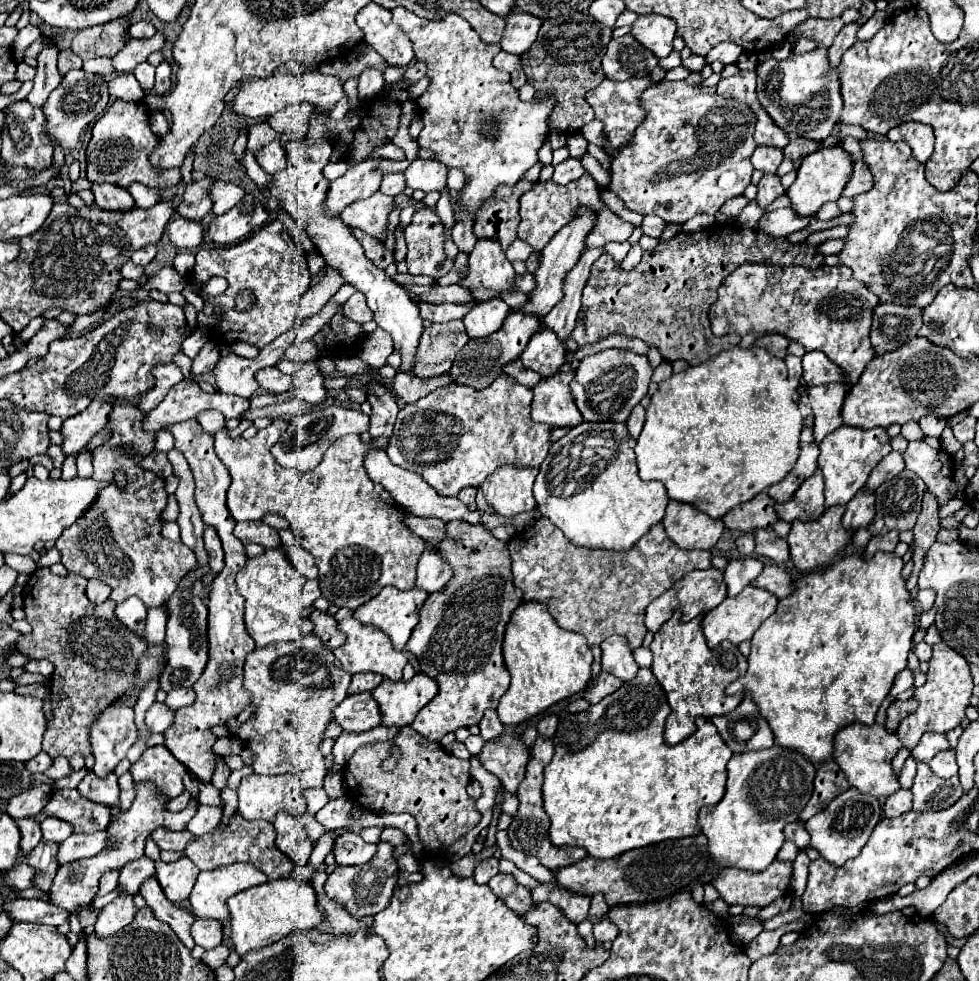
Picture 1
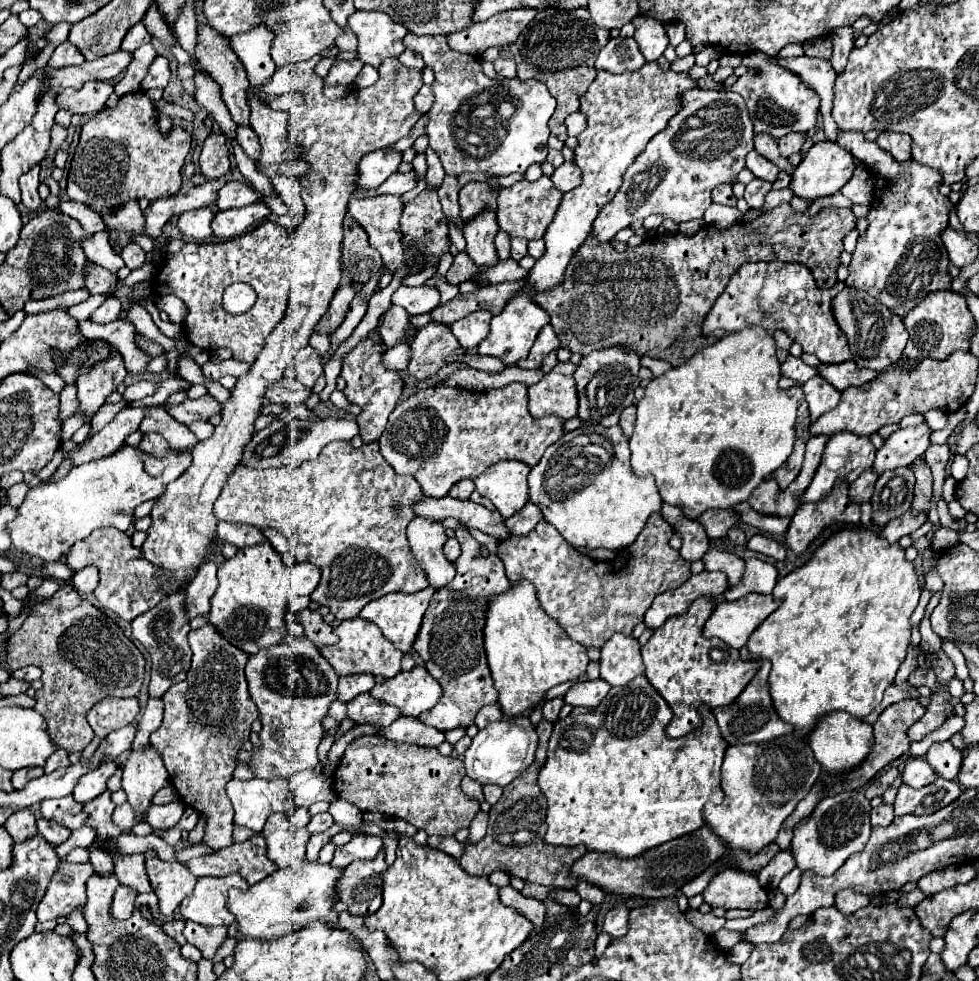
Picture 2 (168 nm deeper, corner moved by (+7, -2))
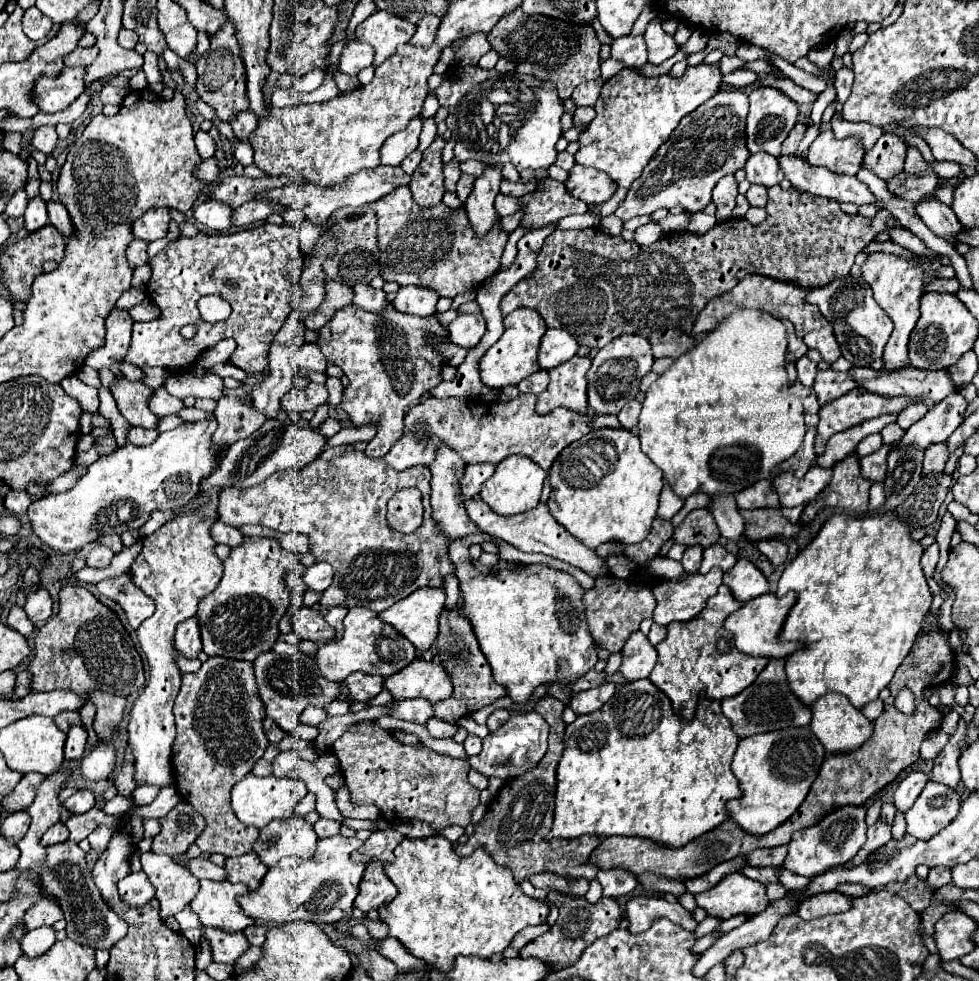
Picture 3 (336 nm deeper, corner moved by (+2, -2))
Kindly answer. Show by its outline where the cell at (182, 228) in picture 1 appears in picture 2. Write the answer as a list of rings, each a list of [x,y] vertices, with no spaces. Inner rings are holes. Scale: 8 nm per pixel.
[[[205,207],[205,209],[195,209],[195,211],[183,213],[175,227],[187,241],[191,241],[191,239],[205,241],[211,237],[211,221],[213,221],[213,213],[209,207]]]

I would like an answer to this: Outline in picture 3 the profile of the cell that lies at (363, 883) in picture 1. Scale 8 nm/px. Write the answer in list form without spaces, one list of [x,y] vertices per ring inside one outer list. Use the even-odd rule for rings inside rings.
[[[368,863],[354,907],[368,913],[390,903],[396,897],[396,885],[388,879],[382,863]]]

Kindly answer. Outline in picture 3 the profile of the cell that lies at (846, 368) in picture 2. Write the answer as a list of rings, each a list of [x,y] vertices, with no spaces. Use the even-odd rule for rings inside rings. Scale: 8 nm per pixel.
[[[856,367],[850,373],[854,375],[854,379],[858,379],[860,387],[884,397],[904,395],[912,401],[926,397],[938,403],[956,391],[948,369],[920,371],[914,367],[906,367],[902,371],[892,371],[890,375],[886,375],[884,371],[874,371],[870,367]]]

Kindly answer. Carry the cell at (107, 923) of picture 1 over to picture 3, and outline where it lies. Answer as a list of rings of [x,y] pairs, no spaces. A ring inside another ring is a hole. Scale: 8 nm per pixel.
[[[138,871],[118,881],[118,893],[132,907],[142,907],[154,897],[154,885],[148,881],[148,877],[142,871]]]

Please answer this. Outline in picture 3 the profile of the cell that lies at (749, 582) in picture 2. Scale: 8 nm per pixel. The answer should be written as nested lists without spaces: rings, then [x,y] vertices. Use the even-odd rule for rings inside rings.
[[[738,559],[736,565],[724,573],[724,585],[728,585],[736,599],[750,601],[768,593],[768,581],[762,571],[748,559]]]

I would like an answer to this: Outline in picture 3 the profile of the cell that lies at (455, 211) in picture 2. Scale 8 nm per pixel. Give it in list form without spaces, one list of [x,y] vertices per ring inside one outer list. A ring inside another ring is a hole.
[[[454,157],[450,163],[444,163],[444,187],[448,191],[454,191],[454,183],[460,175],[460,161]]]

